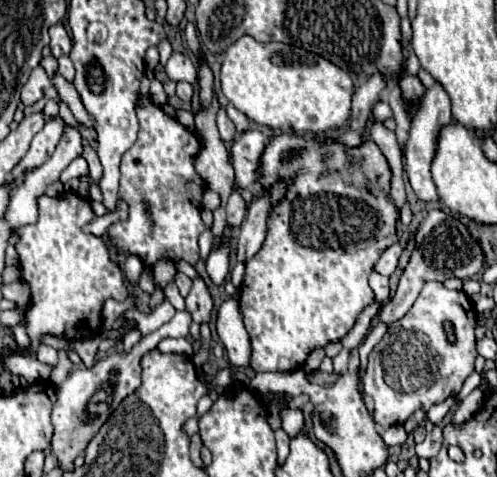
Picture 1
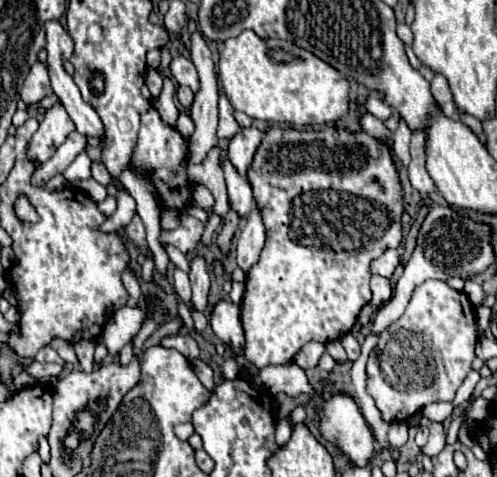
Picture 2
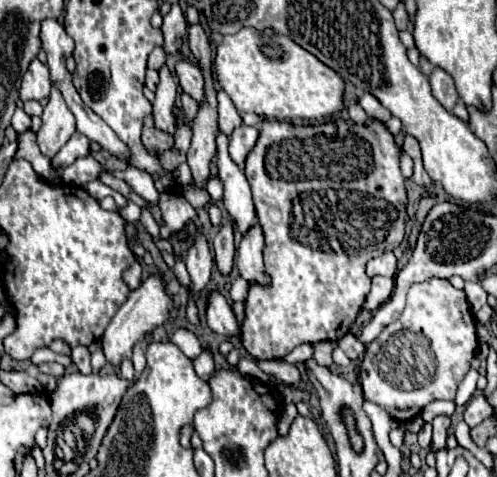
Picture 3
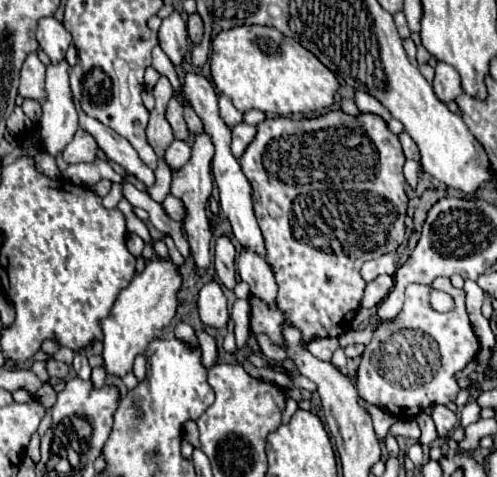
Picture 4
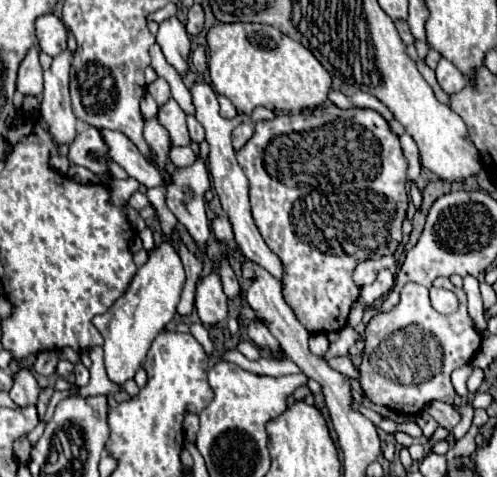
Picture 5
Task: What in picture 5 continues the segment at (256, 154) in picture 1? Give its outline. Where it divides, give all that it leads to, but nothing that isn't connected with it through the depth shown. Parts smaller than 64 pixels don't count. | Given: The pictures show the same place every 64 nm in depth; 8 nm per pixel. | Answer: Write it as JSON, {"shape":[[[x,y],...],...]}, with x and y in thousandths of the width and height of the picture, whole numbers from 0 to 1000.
{"shape":[[[483,260],[483,264],[475,264],[471,277],[467,277],[471,314],[483,314],[483,310],[503,294],[507,281],[511,281],[511,264],[507,264],[507,260]]]}

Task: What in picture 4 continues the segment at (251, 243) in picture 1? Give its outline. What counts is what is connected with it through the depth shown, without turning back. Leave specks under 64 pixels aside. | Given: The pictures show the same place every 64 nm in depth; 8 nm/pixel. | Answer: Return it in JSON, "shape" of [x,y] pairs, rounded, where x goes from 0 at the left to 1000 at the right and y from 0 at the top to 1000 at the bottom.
{"shape":[[[487,524],[483,545],[479,545],[479,574],[487,587],[495,587],[503,595],[503,621],[527,629],[539,646],[555,646],[555,583],[547,579],[547,562],[539,562],[539,553],[511,528],[495,528]]]}

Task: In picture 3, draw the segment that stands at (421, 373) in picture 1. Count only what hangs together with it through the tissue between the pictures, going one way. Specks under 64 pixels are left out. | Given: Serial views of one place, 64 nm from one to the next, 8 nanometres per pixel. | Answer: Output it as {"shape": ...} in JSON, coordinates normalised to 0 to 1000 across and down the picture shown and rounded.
{"shape":[[[869,583],[853,595],[829,595],[801,688],[849,709],[793,709],[785,683],[736,725],[726,759],[732,839],[773,855],[793,881],[817,885],[845,868],[873,839],[913,839],[918,813],[946,776],[962,730],[962,704],[934,608],[918,608],[901,587]]]}

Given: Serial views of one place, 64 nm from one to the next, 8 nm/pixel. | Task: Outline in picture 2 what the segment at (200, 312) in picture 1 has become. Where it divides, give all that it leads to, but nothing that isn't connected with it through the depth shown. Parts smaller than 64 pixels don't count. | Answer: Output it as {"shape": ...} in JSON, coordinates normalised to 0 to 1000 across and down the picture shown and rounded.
{"shape":[[[406,537],[382,541],[382,591],[386,591],[386,633],[394,650],[410,650],[419,629],[419,604],[423,604],[423,574],[419,574],[419,549]]]}

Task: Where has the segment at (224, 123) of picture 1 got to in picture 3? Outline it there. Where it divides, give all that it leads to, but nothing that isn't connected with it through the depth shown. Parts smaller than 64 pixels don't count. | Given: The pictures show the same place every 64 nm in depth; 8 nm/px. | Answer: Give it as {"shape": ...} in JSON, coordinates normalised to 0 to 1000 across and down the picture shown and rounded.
{"shape":[[[439,184],[439,264],[443,273],[463,285],[463,277],[483,260],[487,260],[487,243],[479,239],[475,222],[459,205],[459,197]]]}

